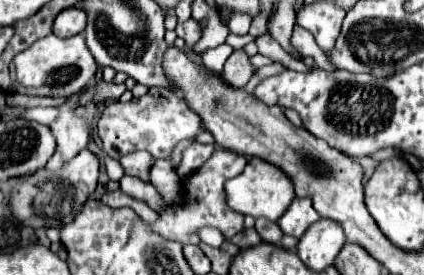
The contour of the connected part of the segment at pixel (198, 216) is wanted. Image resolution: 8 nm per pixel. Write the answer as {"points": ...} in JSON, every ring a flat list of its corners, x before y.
{"points":[[215,149,213,155,187,181,181,181,185,203,177,205,177,207,167,207,159,215,159,219,151,225,151,229,157,231,159,235,163,235,165,239,173,239,183,245,187,245,187,243,197,245,199,237,195,235,195,231,201,227,207,227,207,225,217,227,225,235,225,239,231,239,233,235,237,235,243,229,243,215,237,215,237,211,233,211,227,205,223,185,227,179,239,175,245,165,247,165,247,159,243,155,227,151,227,149]]}

